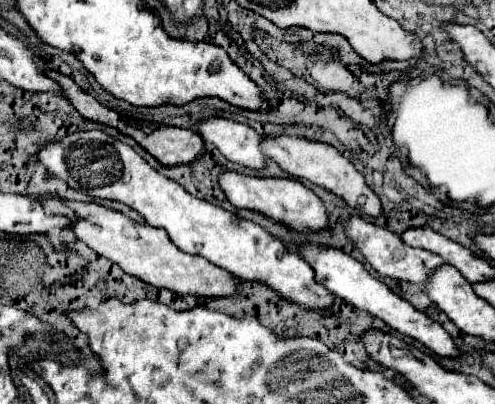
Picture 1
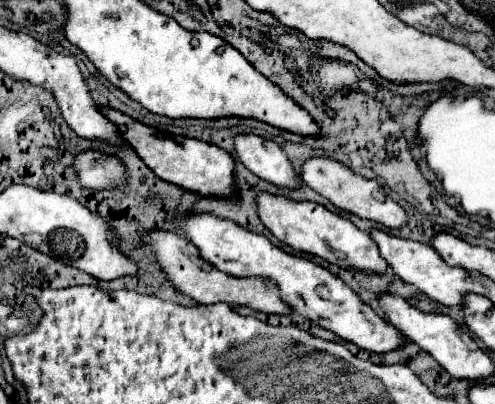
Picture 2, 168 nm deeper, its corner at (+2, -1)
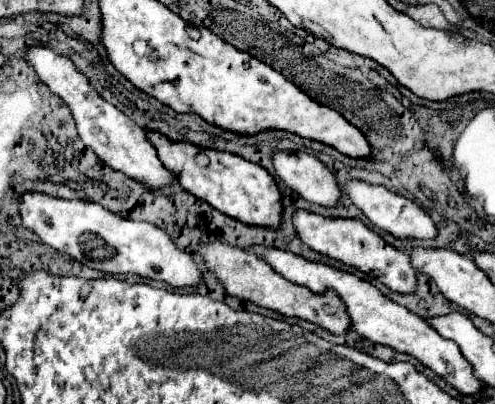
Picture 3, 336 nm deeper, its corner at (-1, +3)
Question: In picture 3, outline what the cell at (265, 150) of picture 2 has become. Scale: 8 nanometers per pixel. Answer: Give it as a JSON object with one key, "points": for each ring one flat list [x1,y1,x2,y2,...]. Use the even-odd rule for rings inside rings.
{"points":[[279,152,273,156,273,166,277,178,307,202,325,208,339,206,343,190,319,158,305,152]]}

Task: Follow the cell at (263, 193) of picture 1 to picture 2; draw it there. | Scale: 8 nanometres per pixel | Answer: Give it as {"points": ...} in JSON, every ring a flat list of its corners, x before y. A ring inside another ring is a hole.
{"points":[[260,192,256,196,258,216,264,222,264,226,280,238,284,244,292,246,294,250,308,252,314,256,320,256,332,264,348,266,348,268,360,268,370,272,386,272,386,262,382,260,378,246,370,240,370,236,362,230,358,230,350,220,326,210,322,204,310,202,310,200,290,200,286,196,276,196,268,192]]}

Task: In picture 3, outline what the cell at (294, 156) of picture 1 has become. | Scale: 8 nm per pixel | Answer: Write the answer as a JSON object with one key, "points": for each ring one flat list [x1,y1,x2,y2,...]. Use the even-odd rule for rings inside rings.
{"points":[[351,180,343,186,343,192,349,194,353,204,363,210,363,214,371,220,373,226,387,230,389,234,393,234,399,240,409,240,409,238,413,238,413,240,433,240,439,234,433,218,427,214,425,208,421,208,419,204,415,204,413,200,409,200,405,196,389,192,385,186,373,186,373,184,361,182,361,180]]}

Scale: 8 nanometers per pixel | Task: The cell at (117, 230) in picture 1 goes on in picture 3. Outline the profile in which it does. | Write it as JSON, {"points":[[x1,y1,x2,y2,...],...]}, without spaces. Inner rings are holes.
{"points":[[219,240,205,244,203,248,199,248,199,252,203,252,203,258,205,258,209,270,223,282,223,286,227,288,229,294,239,296,243,300,251,300,251,302,259,304,261,308,275,310,281,316,303,318,307,322,321,326,323,330,327,330,335,336,347,334,351,330,351,320,347,316,345,304,339,300,339,296,335,296,335,292,315,294,309,288,303,288,299,284,291,284,283,276,279,276,265,260,259,260,259,256,249,254,249,252,235,248,235,246,223,244]]}

